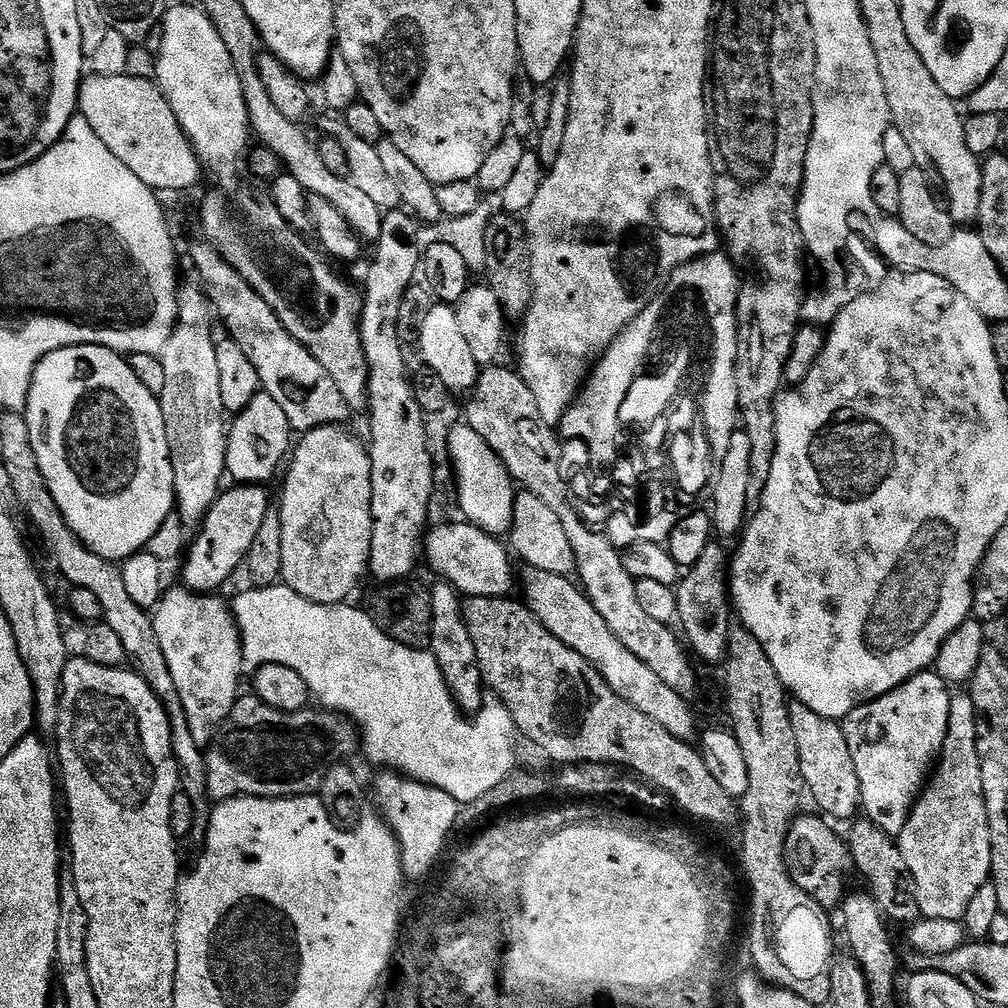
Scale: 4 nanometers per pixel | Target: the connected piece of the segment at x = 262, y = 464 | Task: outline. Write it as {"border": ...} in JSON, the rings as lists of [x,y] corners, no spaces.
{"border":[[[260,390],[245,409],[235,413],[233,420],[236,421],[233,424],[231,421],[227,429],[228,449],[224,463],[227,475],[233,476],[236,484],[267,485],[267,480],[279,470],[280,463],[282,468],[294,444],[294,433],[286,413],[268,392]]]}

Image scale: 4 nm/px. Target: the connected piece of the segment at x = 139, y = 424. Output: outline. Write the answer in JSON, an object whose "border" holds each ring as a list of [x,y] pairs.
{"border":[[[97,344],[70,346],[62,350],[54,350],[46,354],[36,363],[32,375],[32,385],[28,391],[28,407],[26,419],[30,426],[30,446],[34,446],[34,455],[38,458],[38,470],[42,470],[42,478],[46,478],[46,486],[50,486],[50,494],[54,494],[54,502],[58,502],[58,510],[66,518],[66,522],[78,534],[78,538],[87,544],[94,554],[113,562],[123,562],[135,554],[147,549],[150,538],[158,534],[158,526],[173,515],[176,507],[176,491],[174,490],[174,466],[170,446],[166,442],[166,422],[162,418],[162,410],[157,396],[150,394],[142,382],[130,370],[127,359],[121,353],[112,352]]]}

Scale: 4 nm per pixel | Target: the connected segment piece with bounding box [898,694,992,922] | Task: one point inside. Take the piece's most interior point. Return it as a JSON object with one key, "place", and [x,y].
{"place":[946,841]}

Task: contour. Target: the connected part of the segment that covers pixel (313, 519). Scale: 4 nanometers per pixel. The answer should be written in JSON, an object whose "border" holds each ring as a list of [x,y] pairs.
{"border":[[[327,424],[324,428],[315,428],[312,432],[305,432],[299,437],[294,451],[287,465],[288,477],[284,480],[284,494],[279,495],[282,520],[282,568],[281,577],[283,583],[290,590],[302,594],[302,598],[310,598],[310,602],[319,604],[343,604],[349,599],[348,595],[356,588],[356,583],[369,571],[368,559],[370,558],[370,546],[372,545],[372,457],[369,449],[364,448],[347,432],[347,427]]]}

